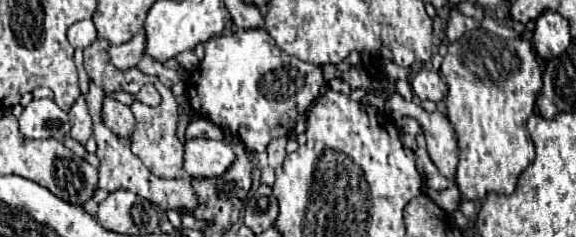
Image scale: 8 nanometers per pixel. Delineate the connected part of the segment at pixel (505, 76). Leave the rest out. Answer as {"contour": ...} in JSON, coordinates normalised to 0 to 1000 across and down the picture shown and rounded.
{"contour":[[[830,114],[781,181],[764,308],[778,350],[778,502],[799,620],[792,781],[802,831],[840,840],[847,806],[889,814],[899,738],[927,671],[913,511],[927,477],[931,401],[941,376],[941,308],[924,181],[906,156],[872,165]]]}

